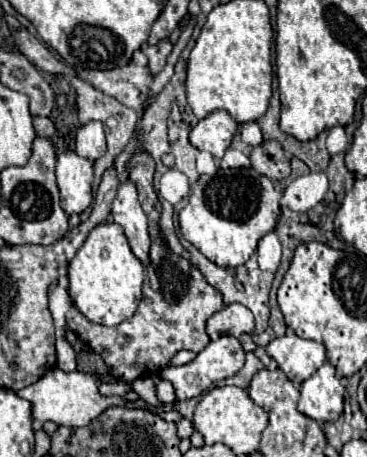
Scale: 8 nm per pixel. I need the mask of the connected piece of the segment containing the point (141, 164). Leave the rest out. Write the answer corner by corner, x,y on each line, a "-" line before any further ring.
143,148
135,152
133,158
127,160
127,176
137,186
139,202
149,218
149,232
151,232
151,264
147,266
147,280
143,284
143,298
137,306
137,312
121,322
119,326
99,326
89,322
83,314
75,312
75,316
67,322
81,340
85,340
97,354
105,358
105,362
113,368
117,378
141,378
149,376
153,370
161,370
179,350
199,352
209,344
209,336
205,332
205,322
211,314
223,308
223,298
205,282
201,272
185,258
165,250
159,238
159,214
161,204
157,200
153,188
153,172
155,160

